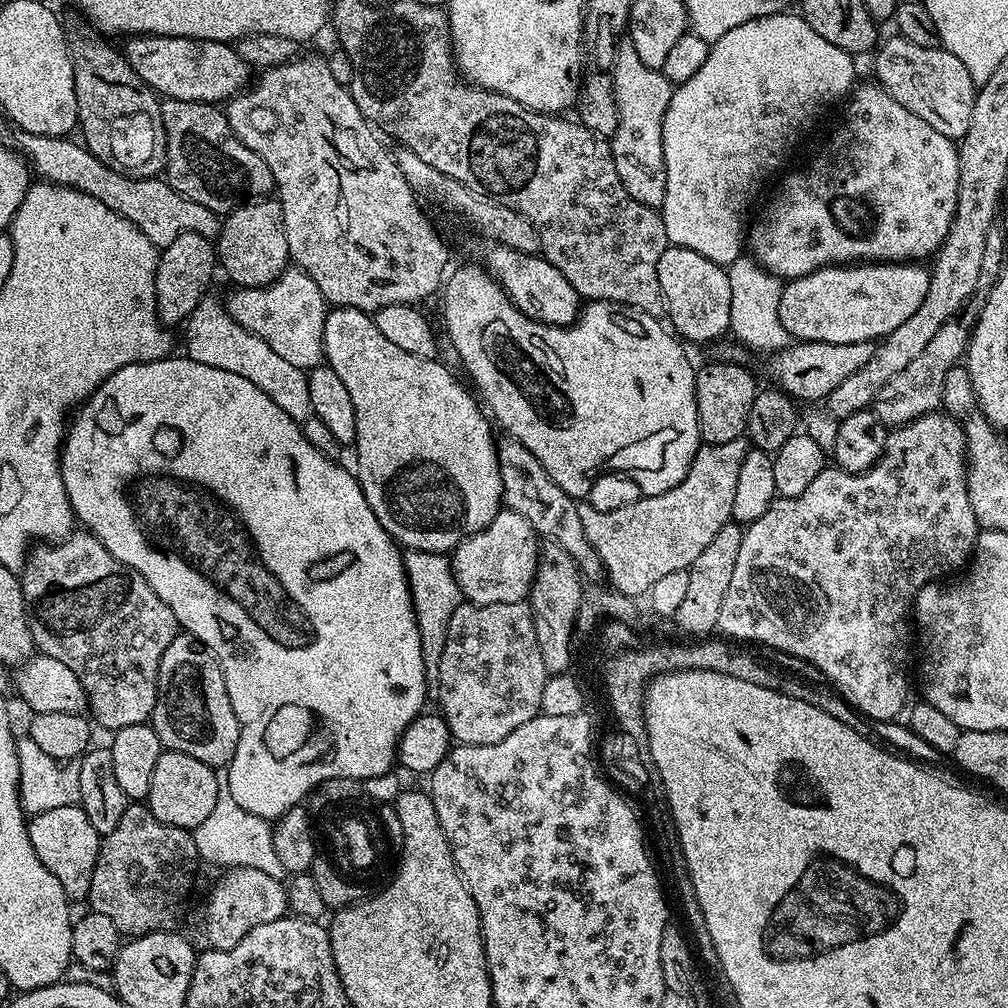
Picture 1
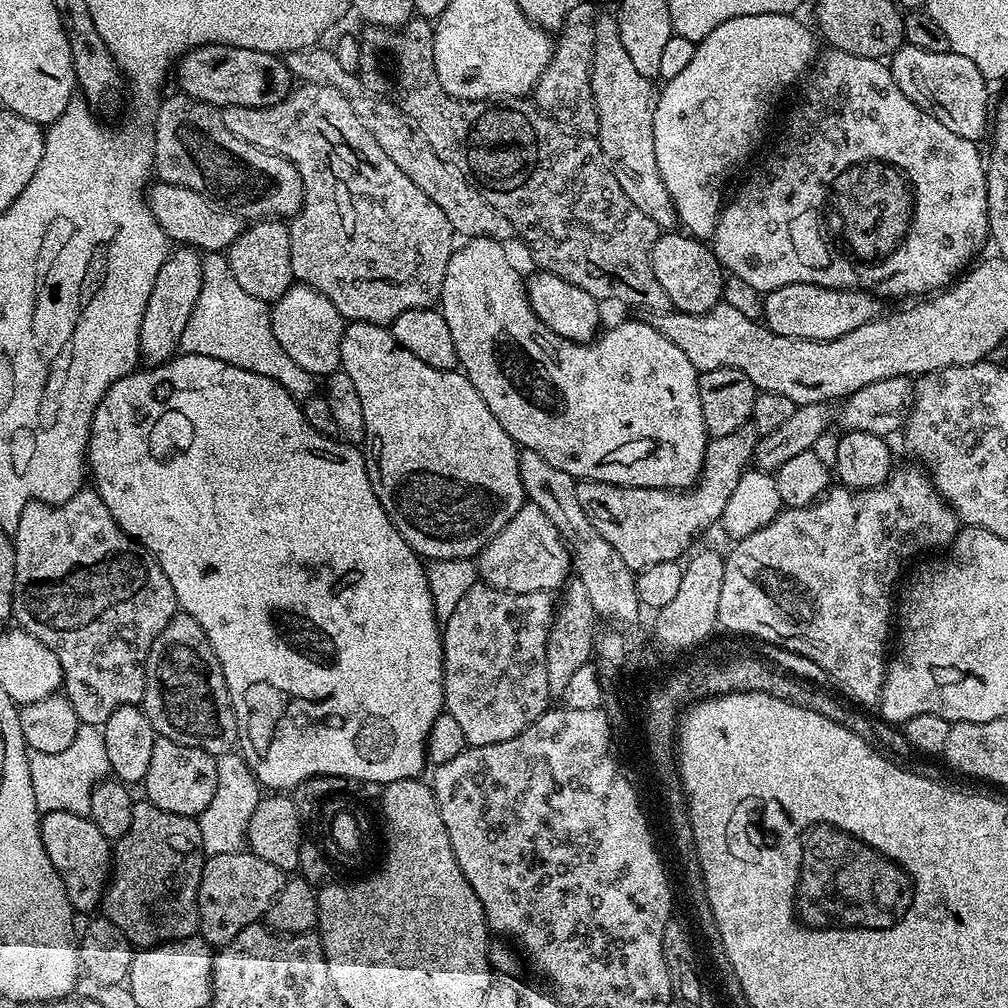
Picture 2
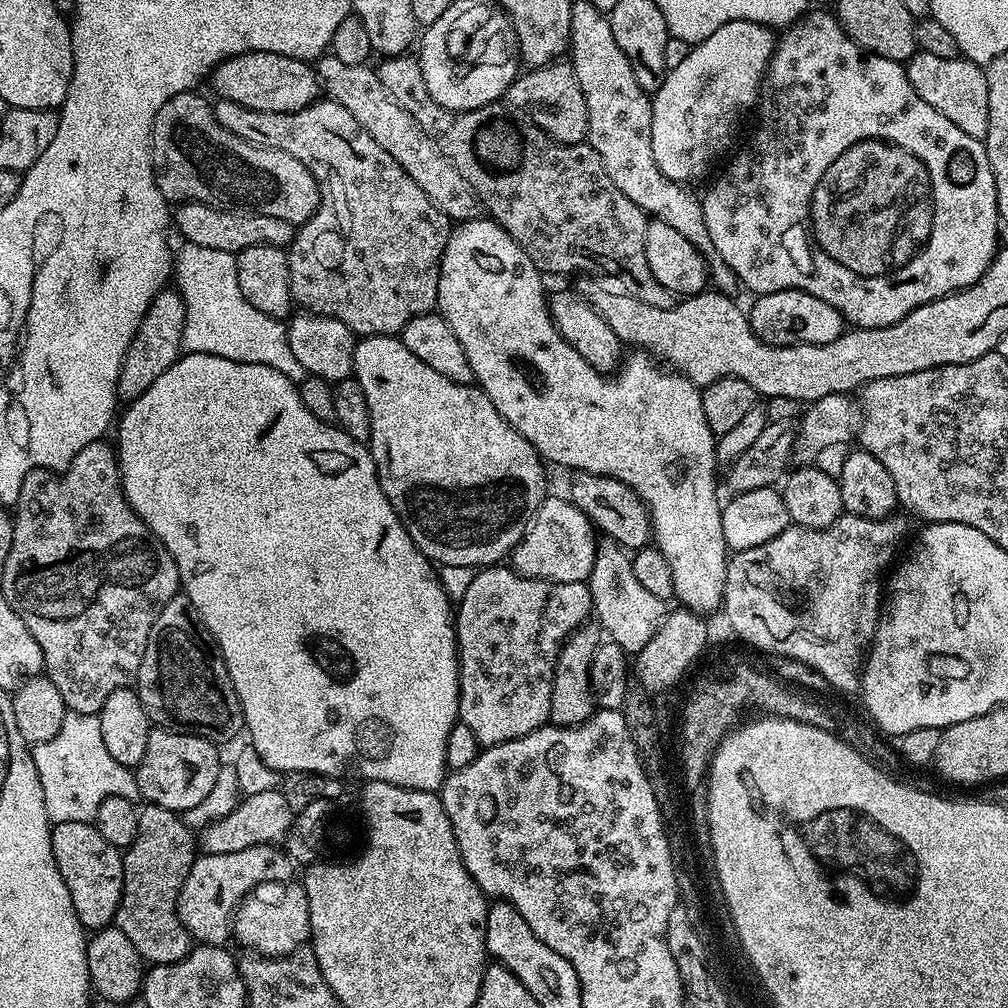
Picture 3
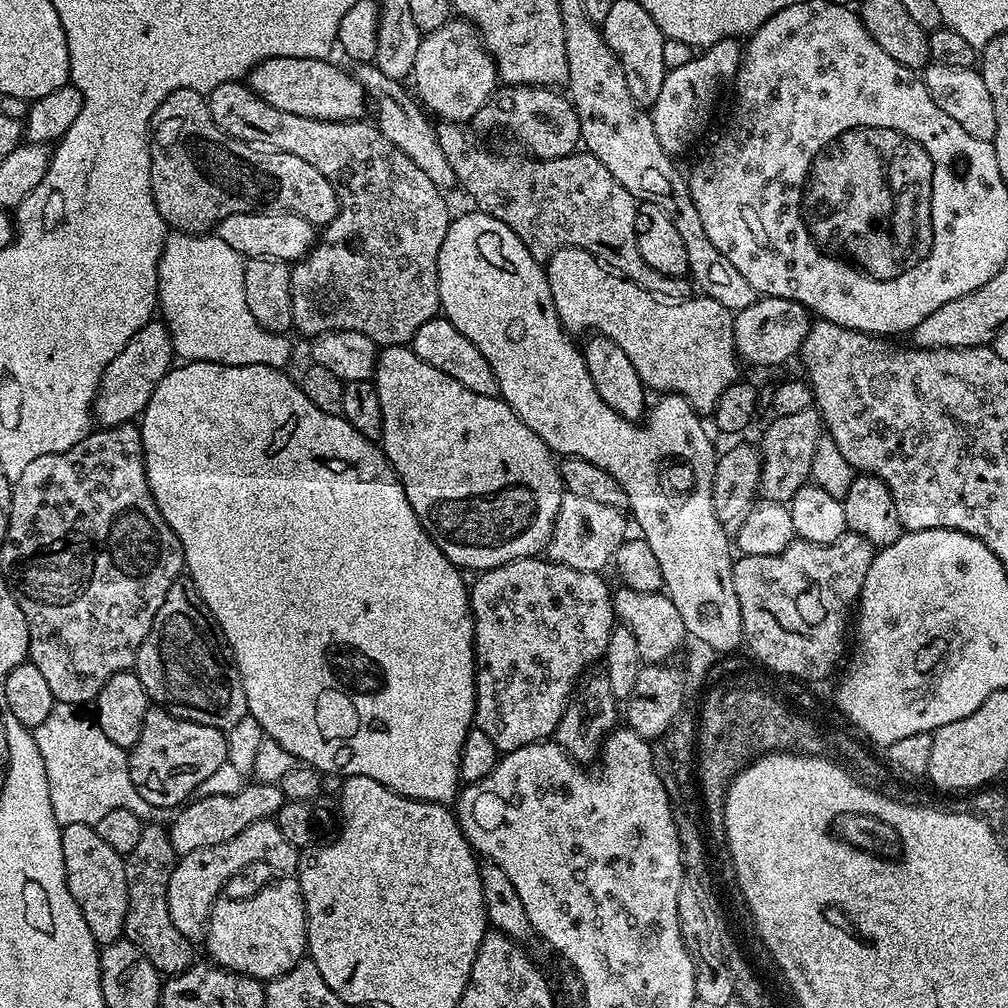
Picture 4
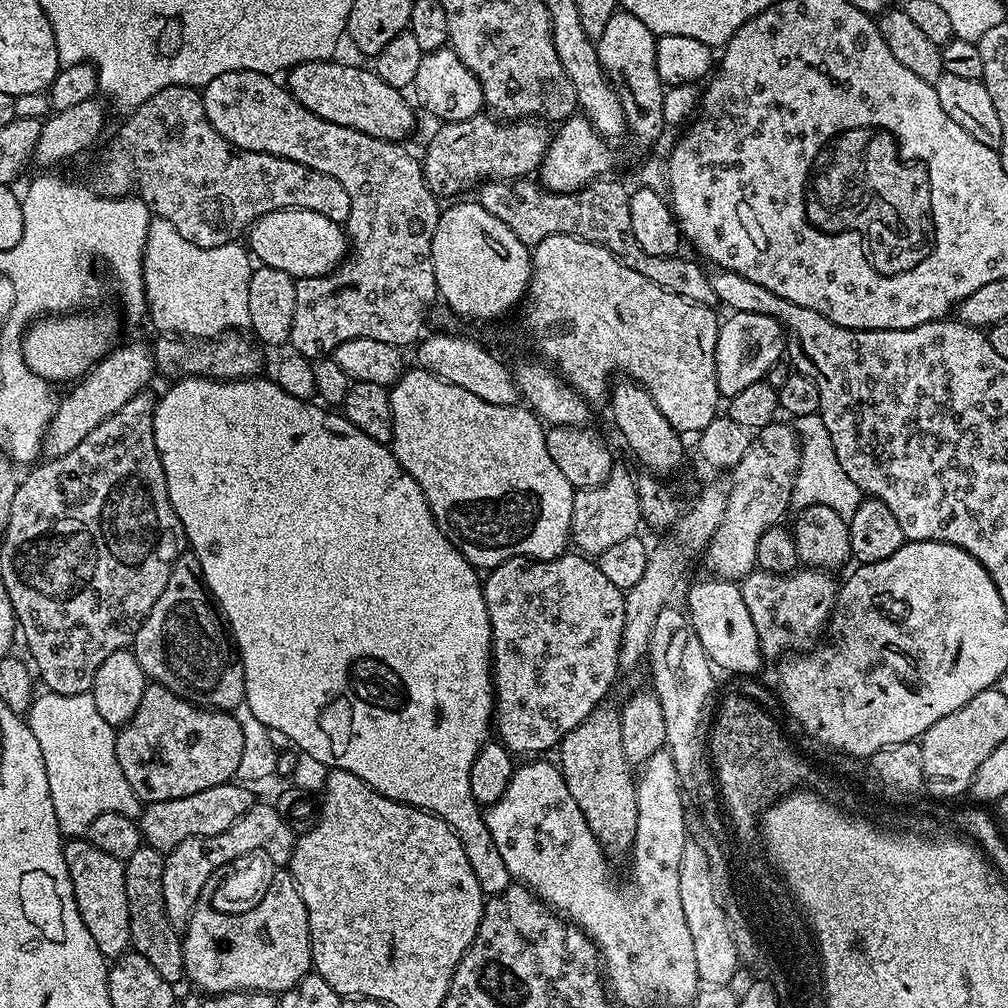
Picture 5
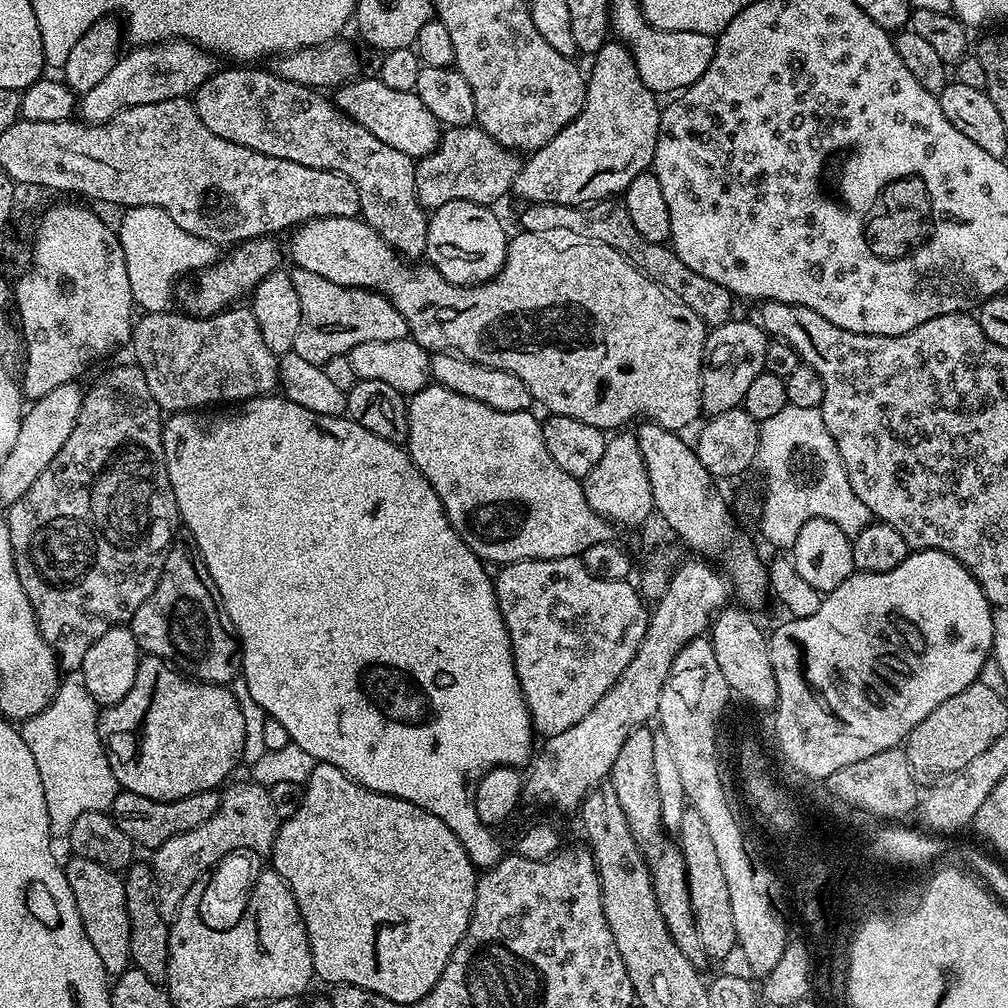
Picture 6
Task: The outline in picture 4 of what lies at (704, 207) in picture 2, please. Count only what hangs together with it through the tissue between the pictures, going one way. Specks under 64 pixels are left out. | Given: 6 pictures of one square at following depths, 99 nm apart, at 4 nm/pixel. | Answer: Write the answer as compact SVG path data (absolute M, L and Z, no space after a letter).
M729 38L714 46L703 49L693 55L692 60L677 69L668 69L668 77L662 82L662 90L658 93L658 102L650 106L650 115L654 134L662 146L670 154L684 152L700 136L712 107L716 104L716 95L724 83L735 81L736 72L740 68L742 44L739 39Z

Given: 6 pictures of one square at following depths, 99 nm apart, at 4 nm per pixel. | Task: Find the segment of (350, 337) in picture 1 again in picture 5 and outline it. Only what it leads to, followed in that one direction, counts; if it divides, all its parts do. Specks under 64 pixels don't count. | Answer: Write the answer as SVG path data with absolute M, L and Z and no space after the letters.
M419 366L409 367L401 372L396 383L391 385L388 397L394 422L390 445L392 453L396 455L396 461L404 467L406 474L410 474L414 482L418 482L430 506L430 514L434 514L434 522L438 530L442 530L442 534L450 538L450 542L472 565L480 570L491 570L515 556L526 556L529 560L552 560L556 556L565 555L567 548L564 547L569 547L572 535L574 489L570 486L570 482L566 482L562 470L558 470L558 466L554 466L554 462L550 459L550 450L546 450L546 438L544 437L545 425L531 408L520 404L490 406L490 402L482 402L482 398L470 394L470 390L462 390L462 386L454 386L454 382L446 382Z

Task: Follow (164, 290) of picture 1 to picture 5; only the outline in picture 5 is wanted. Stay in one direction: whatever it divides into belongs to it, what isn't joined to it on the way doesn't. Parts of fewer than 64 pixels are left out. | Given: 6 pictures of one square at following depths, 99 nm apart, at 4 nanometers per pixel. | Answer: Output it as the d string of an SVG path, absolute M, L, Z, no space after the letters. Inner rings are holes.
M124 344L113 347L112 351L102 360L97 360L91 370L80 377L71 385L72 392L63 393L62 399L56 405L56 413L48 430L44 434L42 452L45 457L51 458L70 454L94 426L98 426L110 418L110 414L116 414L118 410L130 402L130 398L141 395L144 388L152 380L154 373L154 361L152 349L144 344ZM121 347L121 348L120 348Z

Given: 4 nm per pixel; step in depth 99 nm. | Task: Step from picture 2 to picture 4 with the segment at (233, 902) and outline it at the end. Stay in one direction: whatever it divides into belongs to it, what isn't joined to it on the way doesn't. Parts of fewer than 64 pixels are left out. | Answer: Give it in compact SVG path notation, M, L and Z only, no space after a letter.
M272 818L259 820L246 826L246 830L242 830L242 834L234 834L234 838L230 838L230 842L218 842L218 846L190 850L190 854L177 859L174 874L170 874L168 905L170 906L170 919L173 920L174 927L182 934L182 938L193 942L203 941L208 931L208 916L211 914L213 906L216 905L216 901L221 899L223 892L220 891L227 886L228 880L234 879L243 868L248 868L251 864L258 863L259 860L269 860L280 871L277 873L292 874L300 867L300 857L301 853L294 846L290 846L290 842L286 842L282 830L278 830L275 819Z

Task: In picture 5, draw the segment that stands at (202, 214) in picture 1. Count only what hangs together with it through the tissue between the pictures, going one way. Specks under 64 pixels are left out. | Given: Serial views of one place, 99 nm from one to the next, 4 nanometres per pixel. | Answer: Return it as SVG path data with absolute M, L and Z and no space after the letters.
M283 208L258 218L249 226L246 247L263 267L303 278L324 276L335 270L347 257L350 241L345 229L326 218L326 214L318 214L309 208Z

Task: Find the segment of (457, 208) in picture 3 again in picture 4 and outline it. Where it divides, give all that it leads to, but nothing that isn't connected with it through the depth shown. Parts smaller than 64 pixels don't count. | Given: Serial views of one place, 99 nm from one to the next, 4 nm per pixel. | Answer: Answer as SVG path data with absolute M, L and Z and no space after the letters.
M357 63L354 75L356 81L364 87L365 94L368 95L371 111L373 113L376 111L374 123L380 129L380 133L391 144L398 146L398 150L402 150L402 154L406 154L406 158L410 158L410 162L414 162L414 166L418 166L418 170L423 170L426 178L430 178L430 182L434 182L434 186L438 186L442 190L455 189L457 183L454 170L450 170L450 162L446 162L446 154L442 154L442 146L438 146L433 121L426 115L425 109L418 103L417 97L409 89L408 93L401 81L386 78L386 74L382 74L382 70L378 70L375 63Z

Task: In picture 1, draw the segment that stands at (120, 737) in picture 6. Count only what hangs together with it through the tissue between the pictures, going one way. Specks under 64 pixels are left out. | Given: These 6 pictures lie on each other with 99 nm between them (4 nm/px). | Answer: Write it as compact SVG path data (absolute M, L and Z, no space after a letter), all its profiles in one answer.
M161 751L158 766L154 766L154 778L150 778L147 806L158 818L158 822L166 822L170 826L178 826L193 830L209 817L218 801L219 784L217 769L206 766L206 762L198 762L198 758L190 758L190 754Z

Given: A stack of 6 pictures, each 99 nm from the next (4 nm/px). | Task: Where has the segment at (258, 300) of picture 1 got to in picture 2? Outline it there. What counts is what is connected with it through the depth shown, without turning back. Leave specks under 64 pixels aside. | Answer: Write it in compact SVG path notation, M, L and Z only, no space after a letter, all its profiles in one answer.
M293 283L282 298L271 305L272 329L278 346L294 358L294 362L311 376L327 378L332 372L341 371L340 343L346 327L344 317L338 314L334 302L326 298L309 284Z

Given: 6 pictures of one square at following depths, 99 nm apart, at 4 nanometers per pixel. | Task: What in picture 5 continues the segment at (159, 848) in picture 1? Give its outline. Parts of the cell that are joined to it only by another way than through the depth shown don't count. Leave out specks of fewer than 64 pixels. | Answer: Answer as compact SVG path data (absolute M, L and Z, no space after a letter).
M141 846L130 854L130 858L124 861L124 877L126 878L126 906L130 914L130 938L131 947L166 982L170 985L179 985L179 980L185 979L184 974L184 946L181 933L170 926L170 918L166 918L166 906L162 898L162 870L164 869L165 853L147 846Z

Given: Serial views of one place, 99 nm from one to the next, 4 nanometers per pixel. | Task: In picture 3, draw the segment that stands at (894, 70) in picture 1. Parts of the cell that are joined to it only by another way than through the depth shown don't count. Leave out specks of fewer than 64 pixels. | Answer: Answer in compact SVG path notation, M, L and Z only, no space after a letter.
M917 51L906 62L908 81L922 102L930 102L938 114L946 114L958 130L966 130L970 138L984 140L990 130L990 94L986 82L986 71L973 60L960 56L954 58L937 58L935 54Z

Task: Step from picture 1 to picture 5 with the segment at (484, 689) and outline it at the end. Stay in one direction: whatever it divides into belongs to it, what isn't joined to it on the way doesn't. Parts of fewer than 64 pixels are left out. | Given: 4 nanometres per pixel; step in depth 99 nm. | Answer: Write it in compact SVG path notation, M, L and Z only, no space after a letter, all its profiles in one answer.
M565 554L556 556L552 560L529 560L526 556L515 556L498 567L491 569L483 577L484 597L486 598L486 614L490 618L492 631L492 686L494 689L494 732L498 735L499 743L509 752L536 752L532 754L548 754L559 745L560 739L574 726L578 726L589 716L595 708L599 708L604 696L612 688L616 680L616 672L621 671L620 647L622 646L622 632L624 630L624 592L614 582L608 581L602 574L595 559L584 554Z

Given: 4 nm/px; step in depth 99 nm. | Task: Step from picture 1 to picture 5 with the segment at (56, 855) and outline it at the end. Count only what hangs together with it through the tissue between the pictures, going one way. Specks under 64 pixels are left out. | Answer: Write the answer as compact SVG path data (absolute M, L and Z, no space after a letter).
M86 838L69 839L64 844L64 857L82 922L86 930L90 930L90 938L94 938L94 946L98 946L98 950L106 958L123 956L129 951L132 942L130 914L126 906L124 861L114 858L114 854L98 850L98 846L94 846Z

